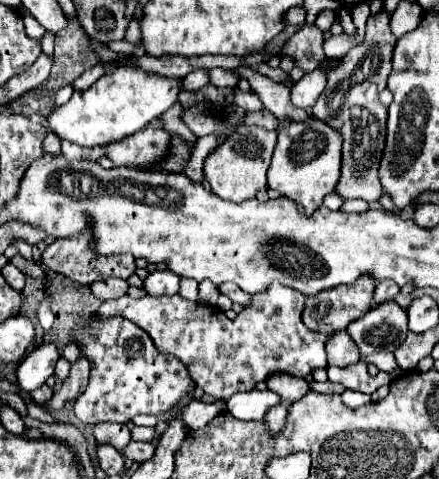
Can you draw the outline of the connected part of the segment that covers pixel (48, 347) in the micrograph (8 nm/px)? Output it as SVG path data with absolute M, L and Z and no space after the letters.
M43 340L41 346L33 350L25 358L25 362L17 368L17 384L27 392L37 390L53 374L57 360L59 360L57 342Z

